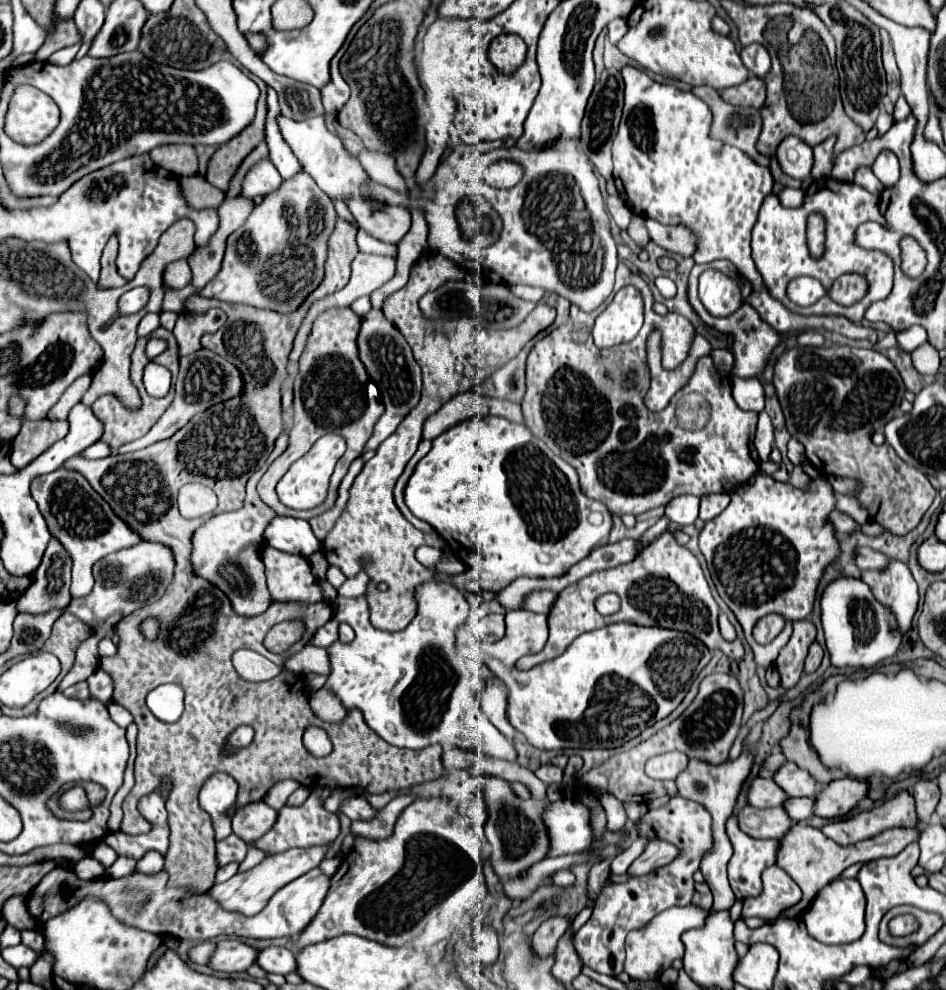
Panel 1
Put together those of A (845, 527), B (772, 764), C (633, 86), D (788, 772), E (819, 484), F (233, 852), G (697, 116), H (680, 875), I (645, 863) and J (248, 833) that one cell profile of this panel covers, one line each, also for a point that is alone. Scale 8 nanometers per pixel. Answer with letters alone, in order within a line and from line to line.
A
B
C G
D
E
F
H
I
J

